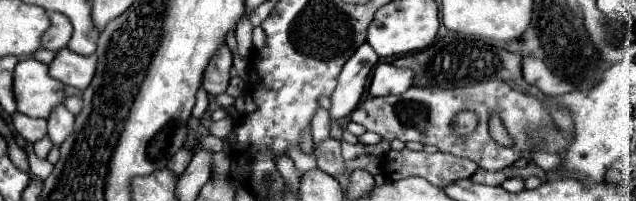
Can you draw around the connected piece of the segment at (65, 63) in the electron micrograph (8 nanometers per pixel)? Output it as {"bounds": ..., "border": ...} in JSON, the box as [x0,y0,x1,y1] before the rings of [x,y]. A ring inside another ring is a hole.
{"bounds":[49,48,97,90],"border":[[[67,48],[59,50],[55,60],[49,64],[49,74],[63,82],[65,86],[73,86],[79,90],[85,90],[87,84],[91,84],[95,76],[95,64],[97,56],[81,56],[75,52],[69,52]]]}

